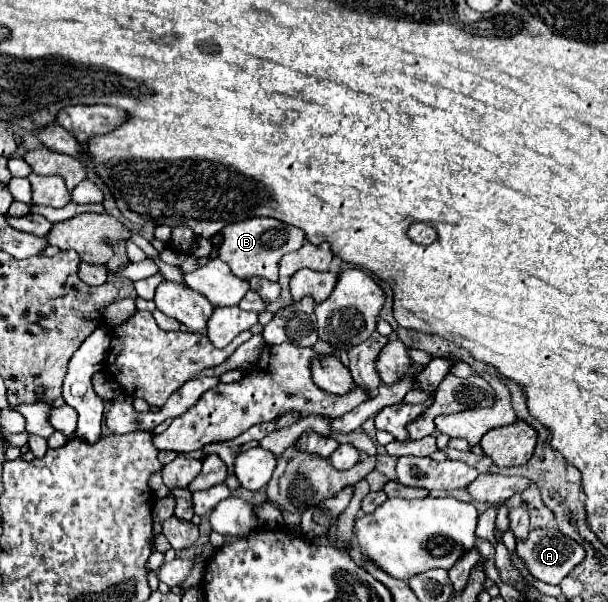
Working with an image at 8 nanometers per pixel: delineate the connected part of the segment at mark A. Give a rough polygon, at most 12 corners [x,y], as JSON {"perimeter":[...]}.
{"perimeter":[[535,528],[515,554],[535,580],[559,584],[585,558],[559,530]]}

